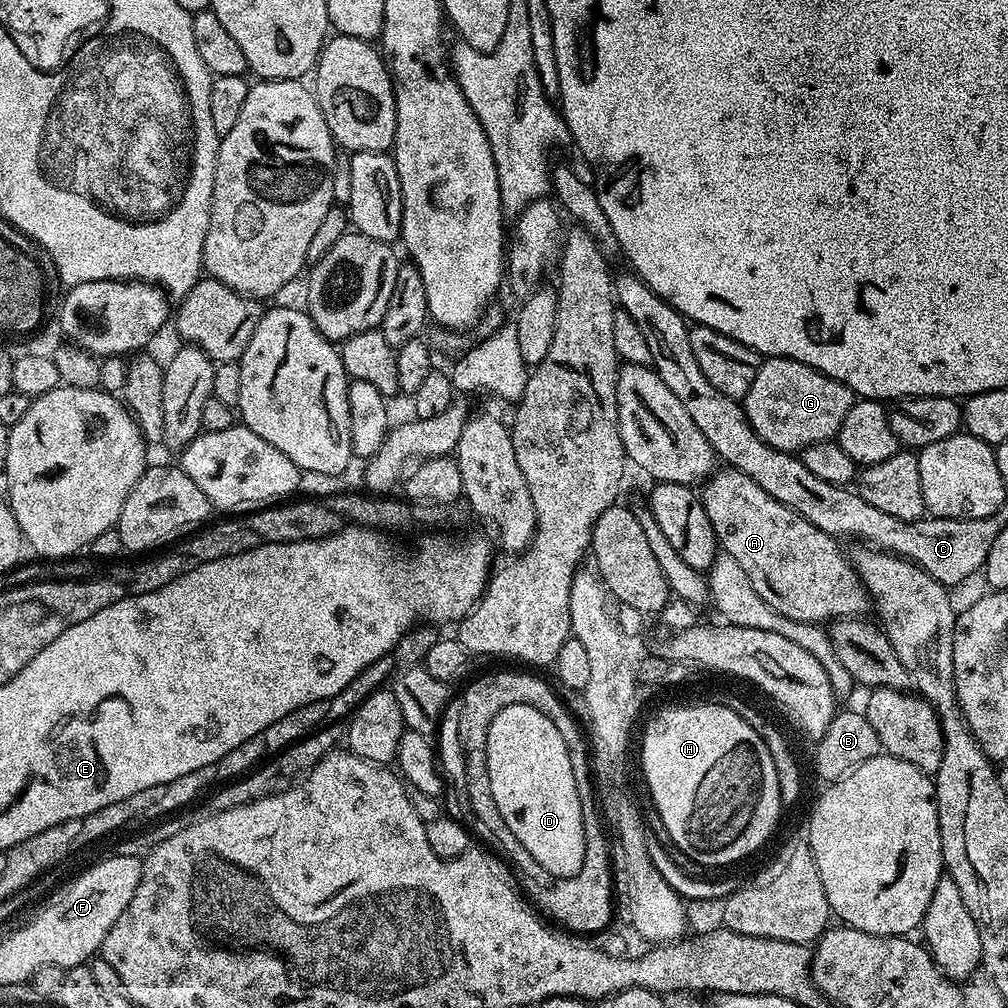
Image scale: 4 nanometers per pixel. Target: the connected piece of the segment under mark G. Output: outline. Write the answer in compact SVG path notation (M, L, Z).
M770 356L761 359L758 374L746 390L744 413L758 438L779 452L799 453L811 444L831 441L858 397L842 382L797 360Z

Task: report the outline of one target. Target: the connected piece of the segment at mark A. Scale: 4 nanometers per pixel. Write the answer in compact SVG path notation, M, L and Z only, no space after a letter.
M727 466L721 467L719 470L712 472L706 480L703 481L702 499L704 509L710 518L710 526L716 535L716 543L723 551L730 554L730 558L734 558L734 562L738 562L738 566L742 566L742 570L746 570L746 578L750 578L750 586L754 586L754 590L758 590L758 594L762 599L770 605L774 610L778 610L778 614L782 614L791 620L797 620L803 624L823 625L824 620L827 622L835 622L837 620L847 620L849 618L860 618L865 615L868 604L870 608L870 597L867 588L860 580L860 575L852 566L852 561L847 555L840 553L840 548L833 537L828 536L822 530L818 530L818 526L814 526L810 522L806 522L806 518L802 518L802 514L798 514L794 510L790 510L790 506L782 506L782 502L778 502L778 498L770 498L770 494L766 494L766 490L762 490L762 486L758 486L758 482L754 482L754 478L746 478L746 474L742 474L736 468Z

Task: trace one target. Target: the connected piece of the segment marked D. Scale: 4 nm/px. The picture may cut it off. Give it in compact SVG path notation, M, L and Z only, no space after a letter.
M525 704L506 706L497 714L494 722L490 722L488 736L484 739L484 759L486 761L486 771L490 774L490 790L494 794L494 803L498 806L502 818L505 819L506 826L514 832L514 837L522 842L526 850L530 852L531 857L539 865L544 866L549 871L552 878L565 880L574 874L578 874L578 870L582 870L582 858L586 858L586 834L582 822L582 806L578 798L578 786L574 786L574 770L570 766L570 754L566 750L566 742L562 742L562 734L558 730L558 726L554 726L554 722L550 718L546 718L546 714L542 714Z

